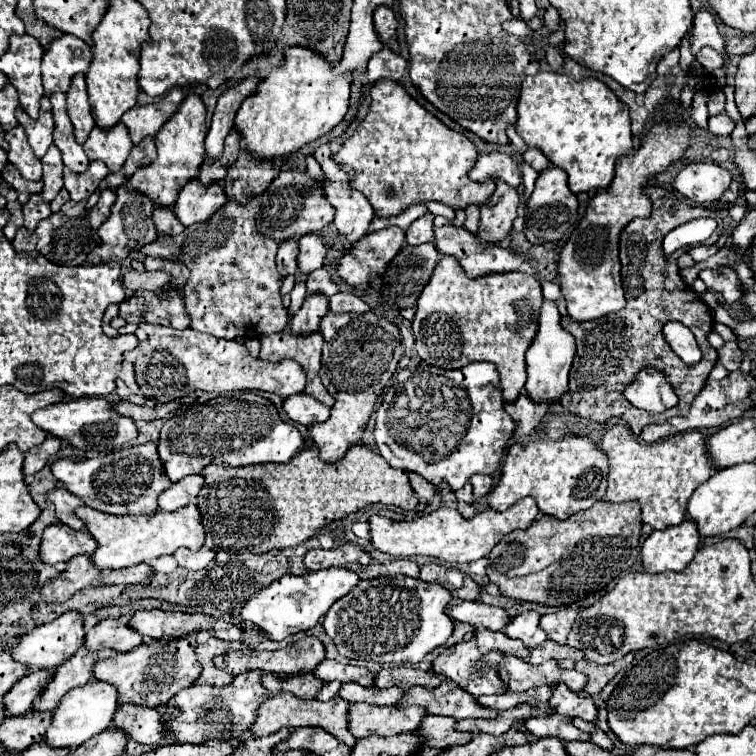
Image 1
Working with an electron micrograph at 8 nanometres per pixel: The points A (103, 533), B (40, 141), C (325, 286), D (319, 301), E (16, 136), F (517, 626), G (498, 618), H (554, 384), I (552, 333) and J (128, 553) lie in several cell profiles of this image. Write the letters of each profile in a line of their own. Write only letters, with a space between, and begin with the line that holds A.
A J
B
C
D
E
F
G
H I

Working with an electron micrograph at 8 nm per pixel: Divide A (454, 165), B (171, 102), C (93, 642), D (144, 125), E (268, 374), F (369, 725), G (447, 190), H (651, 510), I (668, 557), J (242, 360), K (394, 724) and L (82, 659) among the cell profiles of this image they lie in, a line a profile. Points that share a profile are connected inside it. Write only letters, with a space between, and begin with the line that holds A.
A G
B D
C
E J
F K
H
I
L

